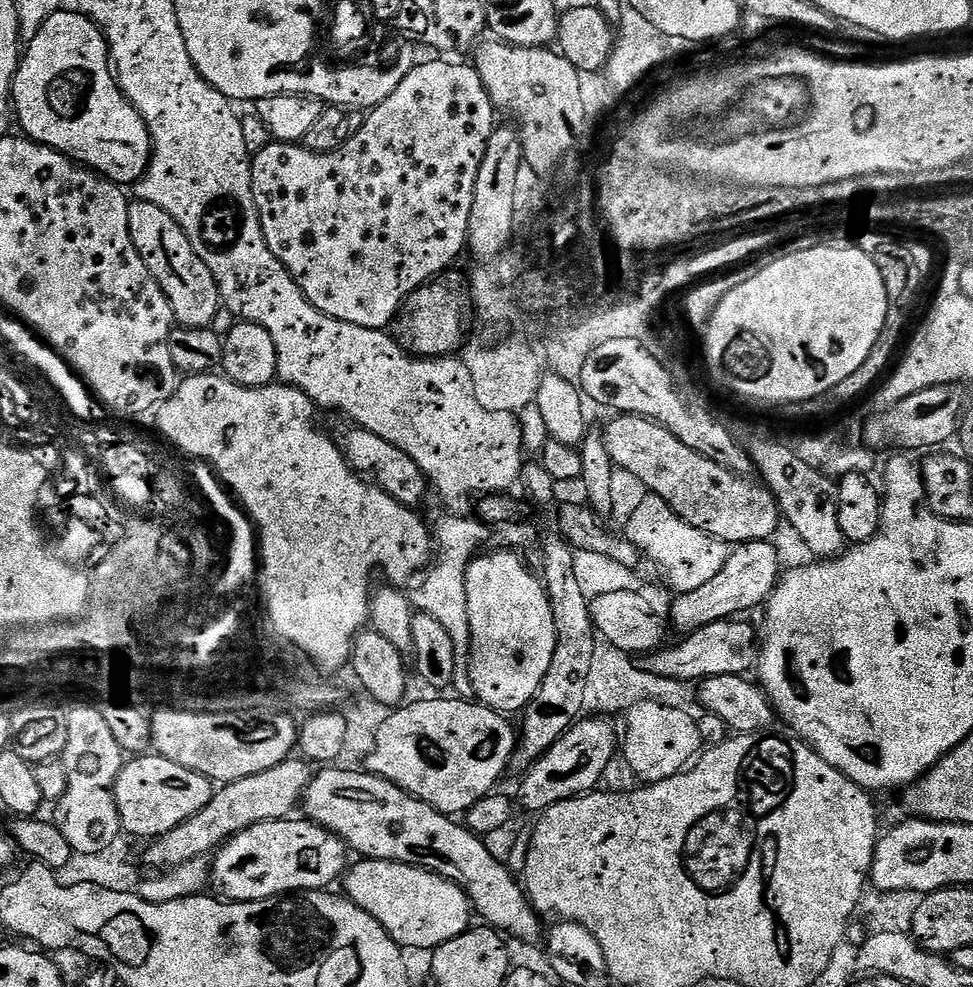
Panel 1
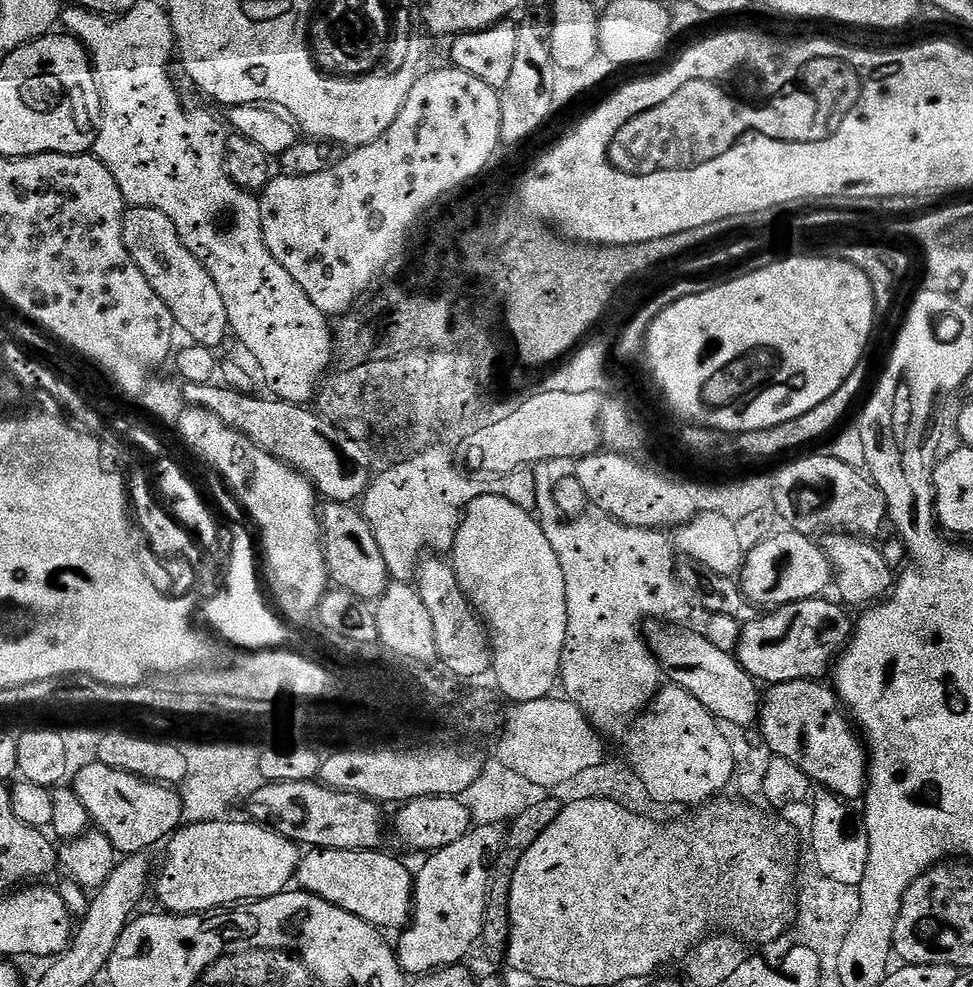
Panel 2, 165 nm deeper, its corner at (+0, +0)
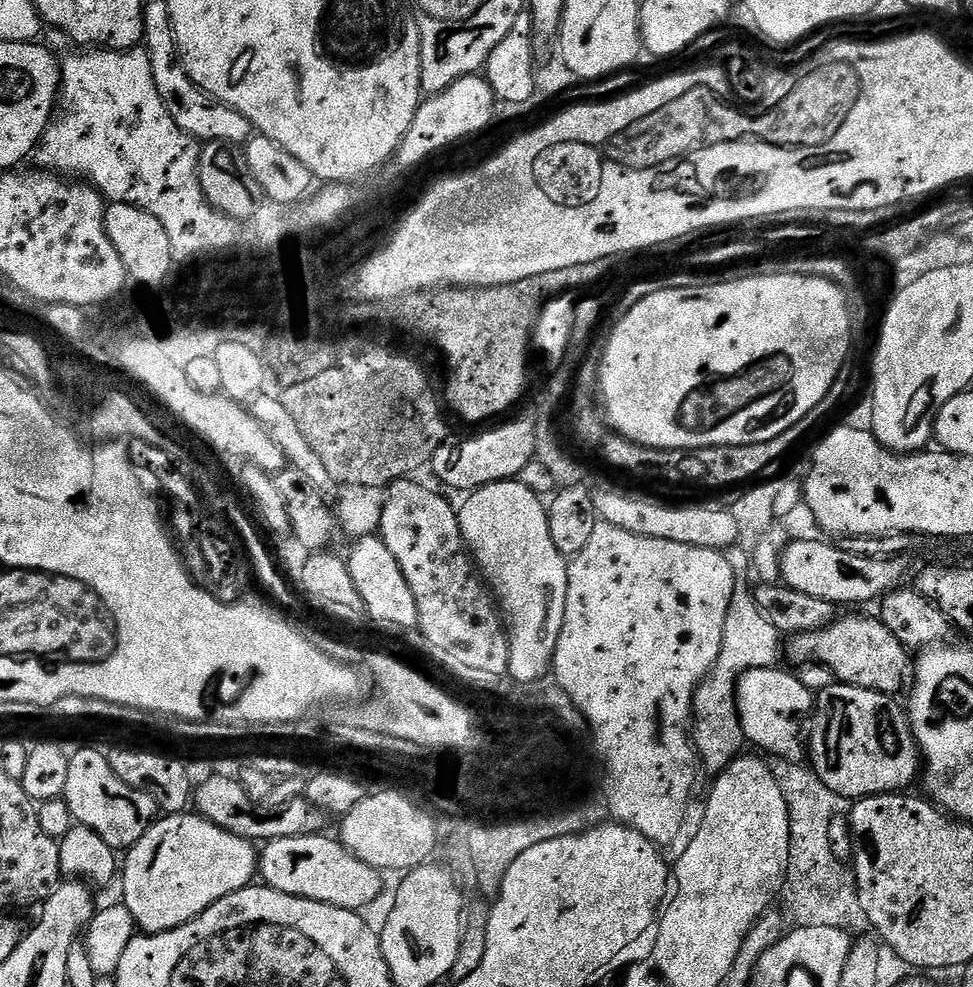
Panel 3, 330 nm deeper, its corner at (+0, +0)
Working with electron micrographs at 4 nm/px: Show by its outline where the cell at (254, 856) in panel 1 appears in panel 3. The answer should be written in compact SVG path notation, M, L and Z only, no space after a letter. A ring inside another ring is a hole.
M168 814L157 819L142 834L134 847L127 849L122 860L118 885L124 891L123 904L128 907L137 929L141 933L169 932L206 911L218 898L234 894L249 887L258 876L258 848L251 840L230 834L205 816L199 814Z

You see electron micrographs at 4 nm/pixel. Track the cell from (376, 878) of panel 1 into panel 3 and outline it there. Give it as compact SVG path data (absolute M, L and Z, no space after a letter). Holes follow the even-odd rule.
M325 834L315 836L291 836L267 841L258 852L258 876L267 887L278 890L282 894L290 894L298 898L306 898L314 902L322 902L339 908L362 910L363 907L374 903L376 895L381 895L381 873L366 862L362 862L350 850L346 850L339 839L332 840Z

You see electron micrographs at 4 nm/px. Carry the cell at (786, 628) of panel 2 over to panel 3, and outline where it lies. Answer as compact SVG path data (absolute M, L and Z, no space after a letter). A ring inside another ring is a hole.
M858 614L843 616L837 617L817 631L802 632L789 637L784 646L787 660L789 658L796 666L807 663L824 664L839 683L896 694L903 682L905 685L910 670L908 650L892 635L879 617Z

